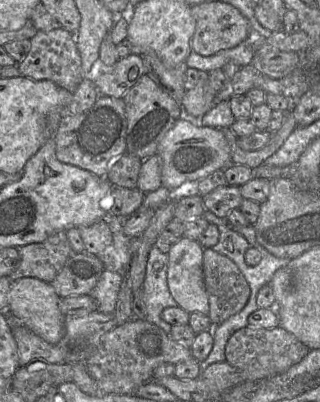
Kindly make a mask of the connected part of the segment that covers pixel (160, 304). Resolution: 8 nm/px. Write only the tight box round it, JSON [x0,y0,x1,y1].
[141,245,178,333]

